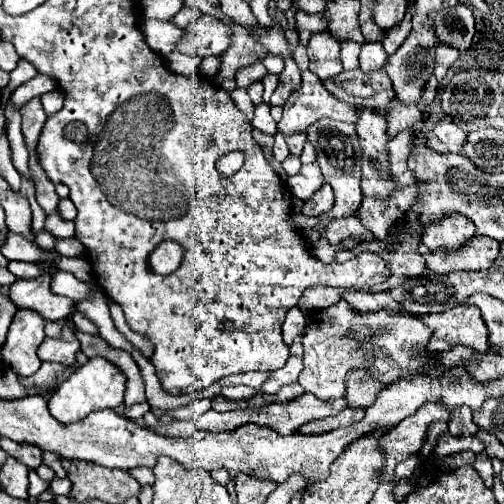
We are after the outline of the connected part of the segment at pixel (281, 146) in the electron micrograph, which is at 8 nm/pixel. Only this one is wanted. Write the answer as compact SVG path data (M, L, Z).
M276 134L276 142L274 142L274 148L272 148L272 156L276 162L282 162L286 156L288 156L288 146L284 142L284 136L282 134Z

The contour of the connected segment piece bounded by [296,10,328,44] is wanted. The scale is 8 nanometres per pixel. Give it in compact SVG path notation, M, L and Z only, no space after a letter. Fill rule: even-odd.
M302 10L296 12L296 24L298 24L298 32L300 32L300 40L306 44L312 32L320 32L320 30L328 30L328 20L324 18L324 12L318 14L306 14Z

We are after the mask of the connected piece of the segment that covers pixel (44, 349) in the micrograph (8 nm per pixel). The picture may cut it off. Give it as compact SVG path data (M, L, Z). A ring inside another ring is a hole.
M66 324L62 330L60 338L46 338L40 348L38 356L42 360L50 362L60 362L60 364L74 364L76 362L76 352L80 350L80 340L76 338L73 327Z

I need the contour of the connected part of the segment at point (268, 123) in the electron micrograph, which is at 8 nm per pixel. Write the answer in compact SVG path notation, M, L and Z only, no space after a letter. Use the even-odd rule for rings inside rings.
M262 102L262 104L256 106L254 118L252 118L252 126L258 128L258 130L262 130L264 134L270 134L270 136L274 136L274 134L278 132L276 122L274 122L272 116L270 116L270 104Z

